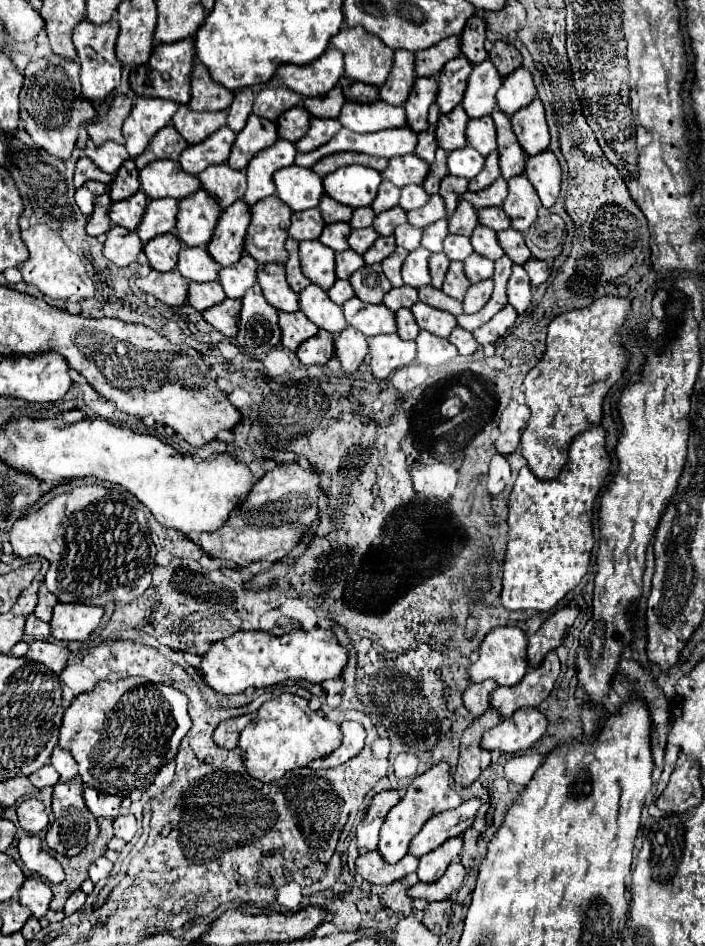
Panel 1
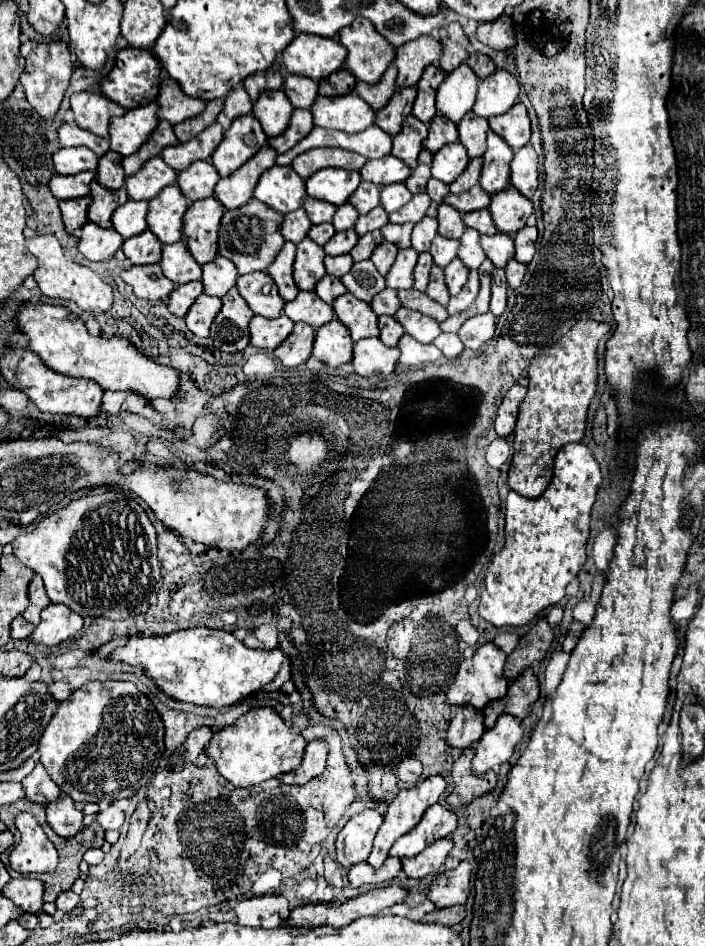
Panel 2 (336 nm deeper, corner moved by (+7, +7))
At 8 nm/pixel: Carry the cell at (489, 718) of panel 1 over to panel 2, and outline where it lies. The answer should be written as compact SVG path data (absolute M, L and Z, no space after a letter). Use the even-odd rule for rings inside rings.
M473 748L463 750L459 760L453 764L451 776L455 782L455 790L451 792L451 796L447 796L449 806L465 806L475 798L489 794L497 784L497 776L491 770L485 776L473 776L471 758L473 758Z

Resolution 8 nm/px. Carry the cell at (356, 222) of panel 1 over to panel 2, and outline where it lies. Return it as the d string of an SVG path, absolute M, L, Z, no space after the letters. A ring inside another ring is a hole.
M341 204L333 216L333 226L337 232L343 232L343 230L353 228L357 218L359 218L359 212L355 212L351 204Z

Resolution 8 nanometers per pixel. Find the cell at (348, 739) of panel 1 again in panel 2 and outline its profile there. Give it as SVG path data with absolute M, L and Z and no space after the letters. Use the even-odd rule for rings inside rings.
M313 740L305 746L303 762L297 770L283 774L279 780L283 784L307 784L311 778L319 776L325 770L327 762L327 742L325 740Z

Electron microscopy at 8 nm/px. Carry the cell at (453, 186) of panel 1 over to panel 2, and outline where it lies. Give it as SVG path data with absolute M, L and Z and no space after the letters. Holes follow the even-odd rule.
M431 178L429 184L427 184L427 194L429 194L429 198L431 198L431 206L429 206L429 210L427 210L427 216L435 218L435 216L437 216L437 206L439 206L439 204L443 202L443 198L449 194L449 186L443 184L443 182L439 182L439 180L435 180L435 178Z

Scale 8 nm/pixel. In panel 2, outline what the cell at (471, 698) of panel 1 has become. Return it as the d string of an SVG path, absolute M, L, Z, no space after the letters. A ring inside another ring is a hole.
M459 706L457 716L451 720L447 728L447 746L459 750L471 748L481 738L483 732L485 732L483 714L471 706Z

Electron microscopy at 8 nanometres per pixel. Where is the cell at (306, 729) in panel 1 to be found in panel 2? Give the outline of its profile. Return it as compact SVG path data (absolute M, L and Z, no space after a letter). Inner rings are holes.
M273 708L249 710L235 726L225 726L213 734L205 754L213 758L219 774L233 786L253 786L269 778L279 778L301 764L307 740L293 732Z

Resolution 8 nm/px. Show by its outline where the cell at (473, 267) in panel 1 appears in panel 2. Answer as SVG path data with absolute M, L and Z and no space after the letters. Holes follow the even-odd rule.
M455 258L447 268L445 268L445 282L447 282L447 288L449 288L449 294L455 296L467 282L467 276L469 276L469 268L459 260Z

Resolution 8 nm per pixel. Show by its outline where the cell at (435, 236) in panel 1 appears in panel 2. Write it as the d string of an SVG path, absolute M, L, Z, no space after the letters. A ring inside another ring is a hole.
M425 216L425 218L423 218L421 222L417 222L415 228L413 228L413 248L415 248L417 252L429 250L429 244L431 244L431 240L435 238L435 234L437 234L437 220Z

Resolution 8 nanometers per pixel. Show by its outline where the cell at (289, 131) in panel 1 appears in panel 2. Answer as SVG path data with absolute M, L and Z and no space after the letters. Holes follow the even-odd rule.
M263 90L257 102L253 104L253 116L261 122L267 138L281 134L293 114L293 106L283 94L283 90Z

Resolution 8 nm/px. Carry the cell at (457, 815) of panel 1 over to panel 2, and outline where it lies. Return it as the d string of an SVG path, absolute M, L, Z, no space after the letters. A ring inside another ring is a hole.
M441 804L429 806L427 814L423 814L419 826L415 826L415 830L411 830L411 834L405 834L403 838L399 838L399 842L395 842L395 846L391 848L391 856L395 856L395 858L417 856L431 842L453 834L455 828L457 828L457 816L451 810L443 808Z

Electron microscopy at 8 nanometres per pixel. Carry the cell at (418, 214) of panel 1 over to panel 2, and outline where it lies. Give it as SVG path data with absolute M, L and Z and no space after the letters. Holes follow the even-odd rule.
M415 194L411 198L411 202L407 202L403 208L389 214L389 222L393 222L393 224L419 222L425 216L429 204L431 204L431 198L427 198L427 194Z

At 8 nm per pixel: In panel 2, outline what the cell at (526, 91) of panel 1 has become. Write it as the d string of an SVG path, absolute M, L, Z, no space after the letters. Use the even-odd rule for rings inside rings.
M497 70L479 82L477 102L473 112L481 118L491 118L507 112L519 96L519 82L507 70Z

